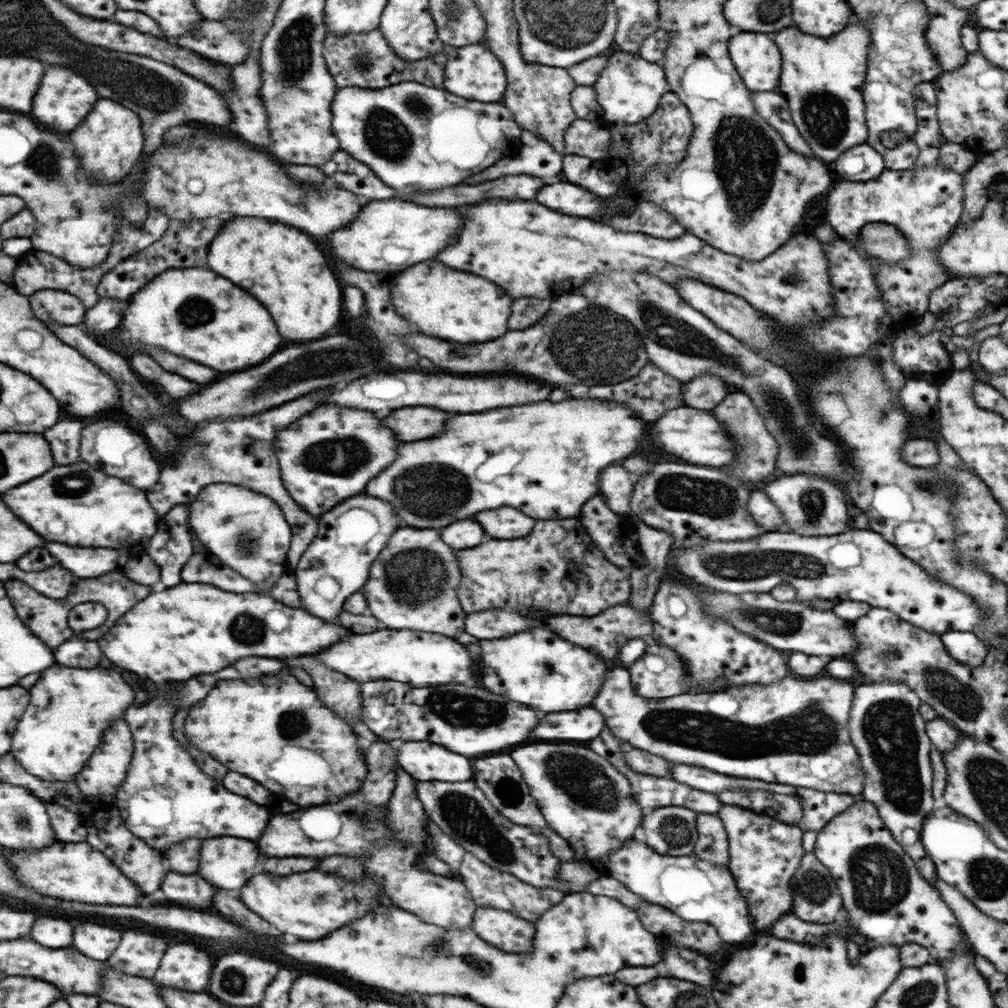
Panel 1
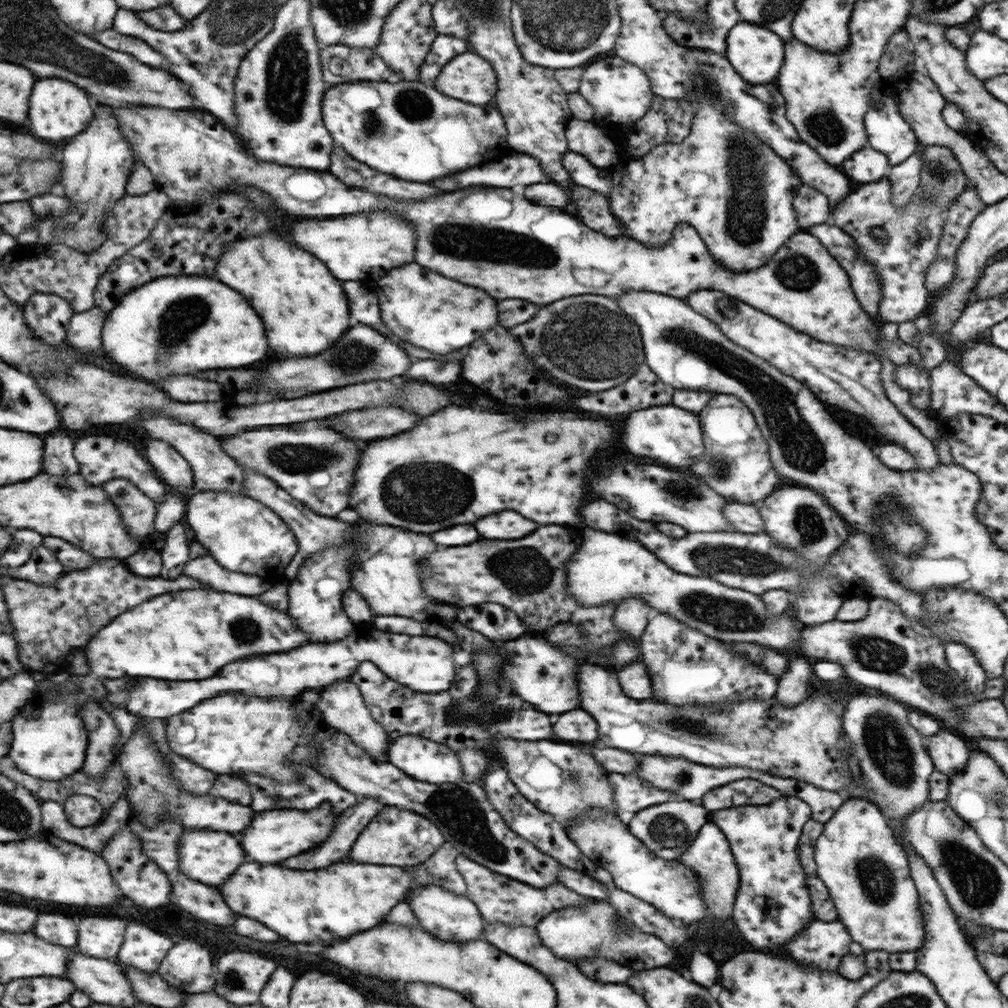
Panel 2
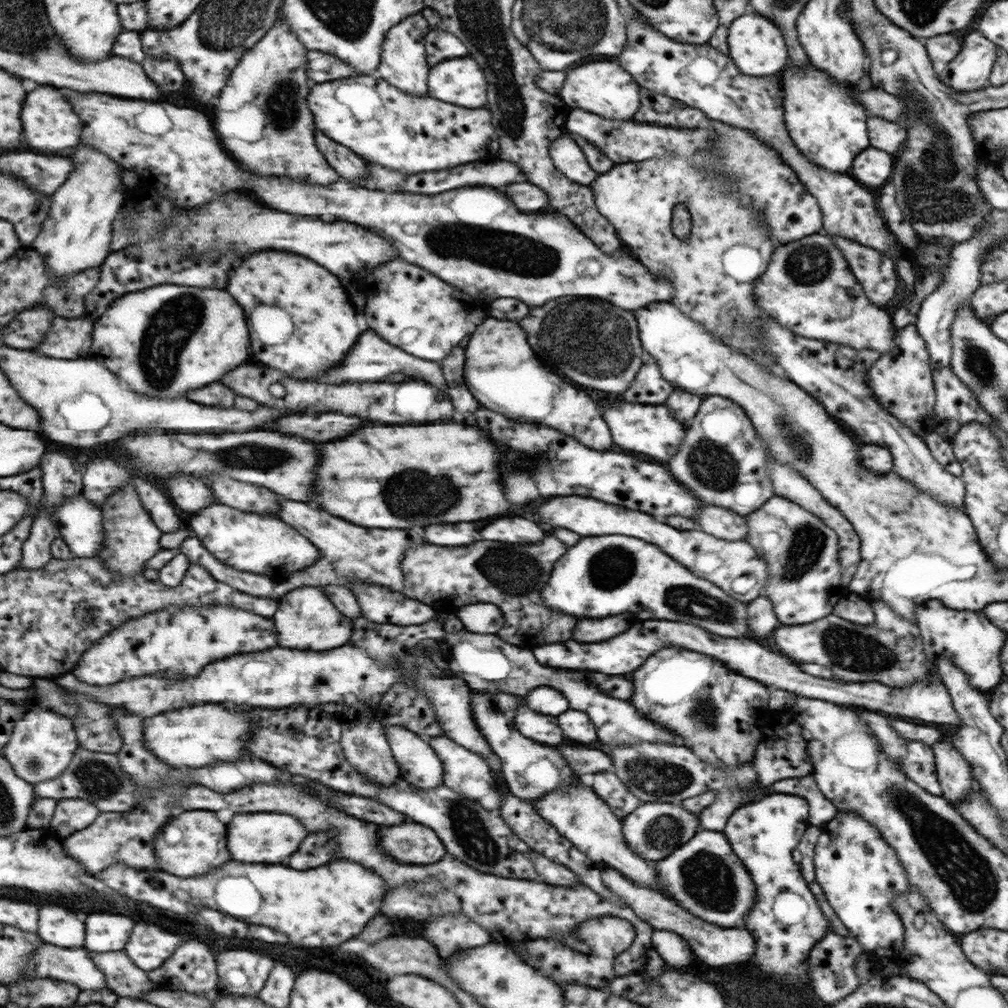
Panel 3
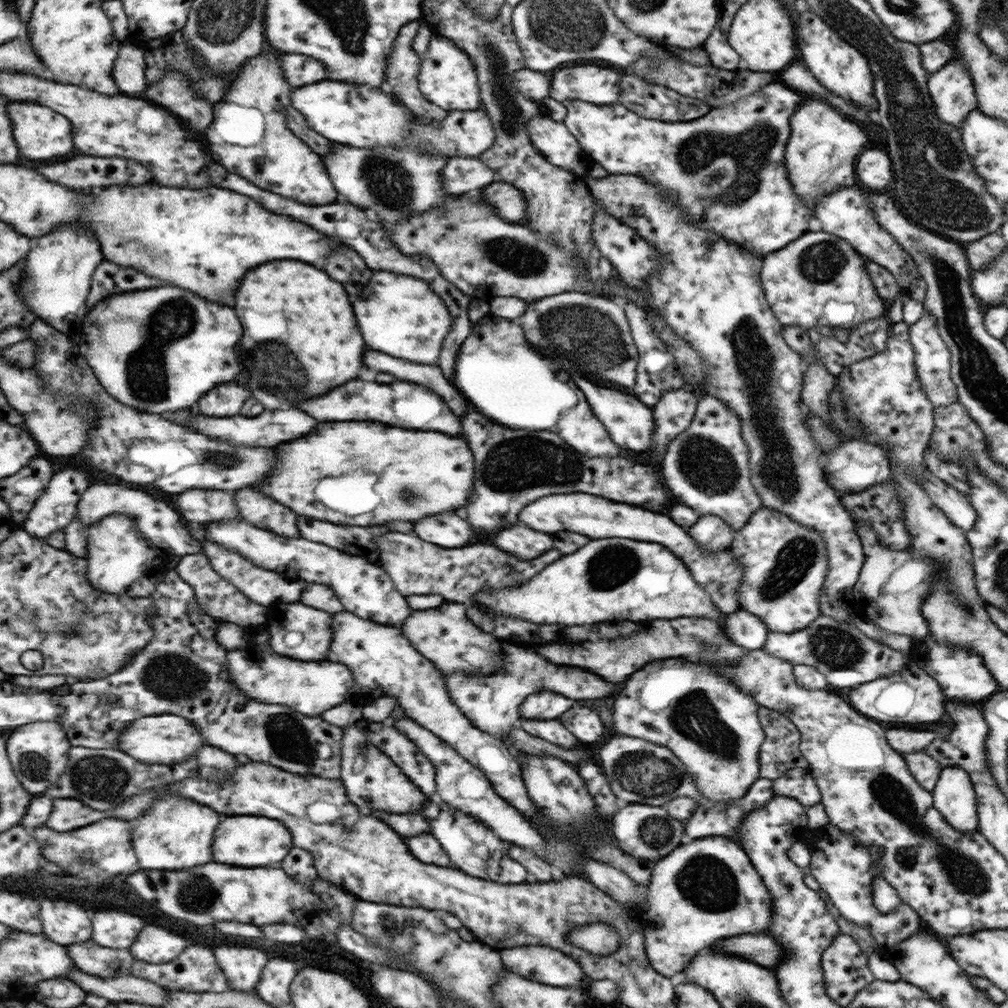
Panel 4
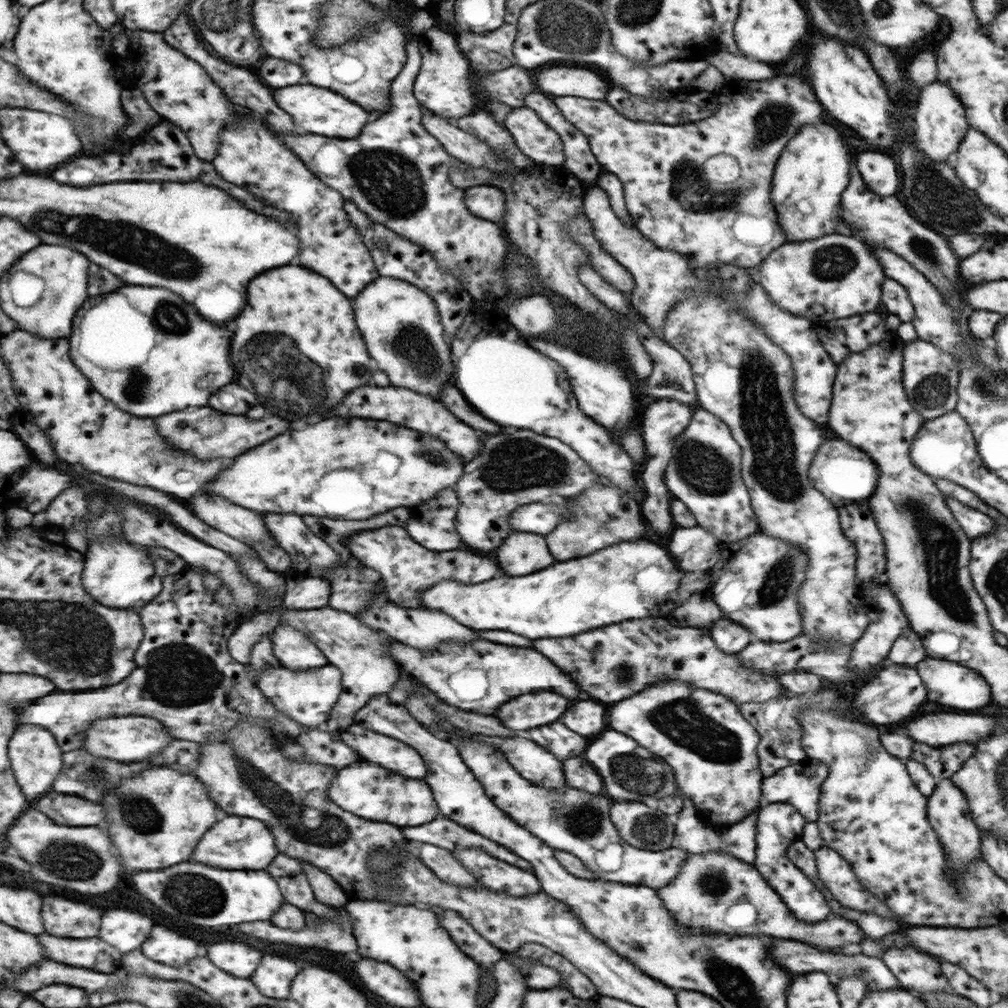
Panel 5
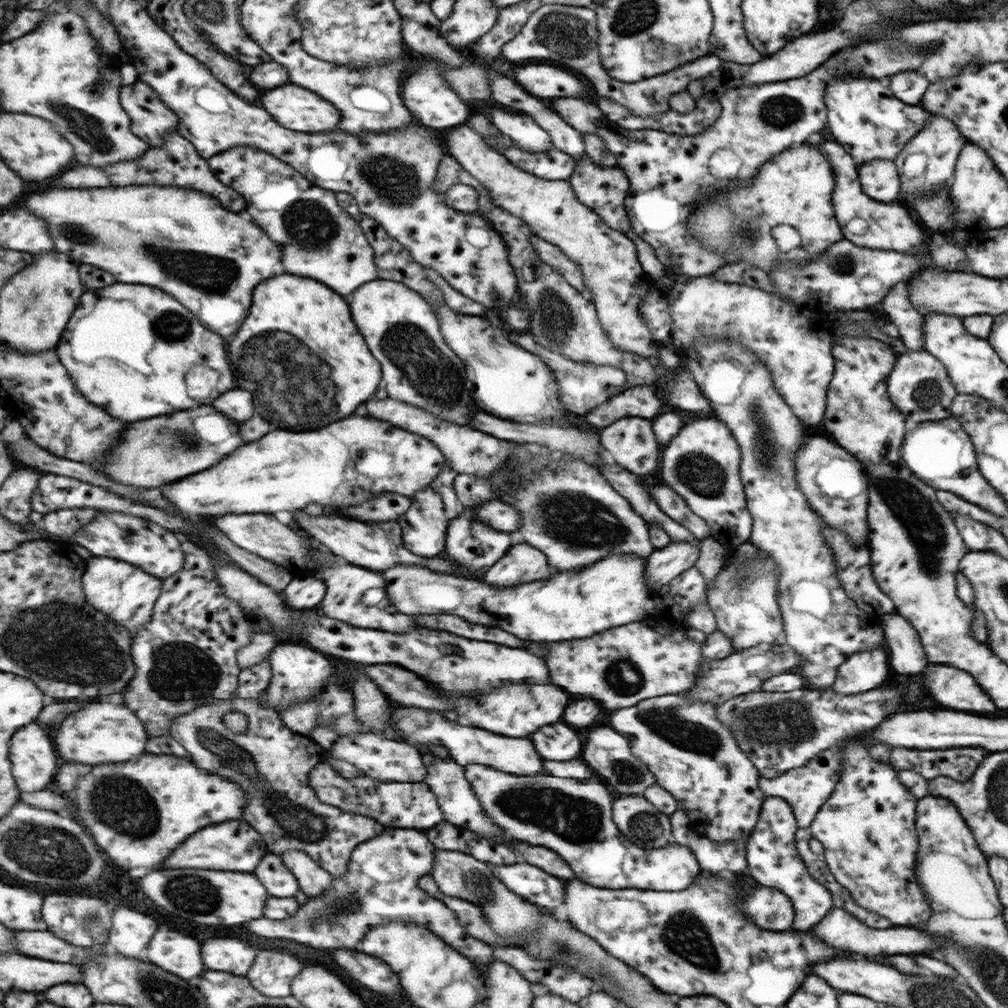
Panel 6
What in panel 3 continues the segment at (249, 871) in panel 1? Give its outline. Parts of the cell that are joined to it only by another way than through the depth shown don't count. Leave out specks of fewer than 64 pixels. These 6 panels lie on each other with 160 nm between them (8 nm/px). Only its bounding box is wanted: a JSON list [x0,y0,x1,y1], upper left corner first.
[154,812,231,878]

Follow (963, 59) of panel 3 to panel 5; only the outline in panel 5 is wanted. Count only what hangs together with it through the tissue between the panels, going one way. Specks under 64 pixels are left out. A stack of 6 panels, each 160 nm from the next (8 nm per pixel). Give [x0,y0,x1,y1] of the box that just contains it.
[912,80,969,162]

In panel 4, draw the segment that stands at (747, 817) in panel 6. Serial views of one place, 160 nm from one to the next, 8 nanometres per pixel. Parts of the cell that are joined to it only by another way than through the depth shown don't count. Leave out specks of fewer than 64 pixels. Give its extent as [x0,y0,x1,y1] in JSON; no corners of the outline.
[613,657,764,803]

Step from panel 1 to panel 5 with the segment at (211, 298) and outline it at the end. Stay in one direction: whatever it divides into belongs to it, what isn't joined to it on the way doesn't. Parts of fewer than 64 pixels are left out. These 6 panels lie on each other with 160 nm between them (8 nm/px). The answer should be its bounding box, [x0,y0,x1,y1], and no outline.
[71,286,235,418]

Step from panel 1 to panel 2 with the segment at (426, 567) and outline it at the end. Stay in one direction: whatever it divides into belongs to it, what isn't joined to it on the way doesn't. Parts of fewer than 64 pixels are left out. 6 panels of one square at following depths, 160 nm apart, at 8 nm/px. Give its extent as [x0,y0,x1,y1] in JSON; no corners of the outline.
[241,465,456,626]

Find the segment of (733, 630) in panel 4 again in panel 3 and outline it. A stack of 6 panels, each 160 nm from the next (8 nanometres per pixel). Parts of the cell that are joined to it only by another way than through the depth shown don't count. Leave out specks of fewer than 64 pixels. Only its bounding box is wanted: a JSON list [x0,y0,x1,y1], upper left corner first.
[748,596,781,641]

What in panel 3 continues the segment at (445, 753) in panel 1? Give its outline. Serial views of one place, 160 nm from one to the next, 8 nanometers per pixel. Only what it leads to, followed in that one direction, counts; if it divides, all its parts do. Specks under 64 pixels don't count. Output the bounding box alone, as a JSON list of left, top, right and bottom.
[382,726,443,790]

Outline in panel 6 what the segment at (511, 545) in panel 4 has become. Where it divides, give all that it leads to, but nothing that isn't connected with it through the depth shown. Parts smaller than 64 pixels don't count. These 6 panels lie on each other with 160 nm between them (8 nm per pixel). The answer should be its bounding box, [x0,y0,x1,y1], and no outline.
[481,542,556,588]

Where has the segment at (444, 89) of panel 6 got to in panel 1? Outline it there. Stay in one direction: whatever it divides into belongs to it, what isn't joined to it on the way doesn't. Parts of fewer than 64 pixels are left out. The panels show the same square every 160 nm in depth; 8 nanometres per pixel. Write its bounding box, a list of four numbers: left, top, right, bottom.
[443,44,507,103]

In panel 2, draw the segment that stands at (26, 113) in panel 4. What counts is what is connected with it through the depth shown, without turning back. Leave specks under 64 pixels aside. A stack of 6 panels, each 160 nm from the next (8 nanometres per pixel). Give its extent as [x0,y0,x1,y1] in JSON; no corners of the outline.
[29,80,96,144]

